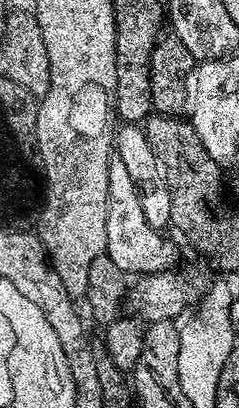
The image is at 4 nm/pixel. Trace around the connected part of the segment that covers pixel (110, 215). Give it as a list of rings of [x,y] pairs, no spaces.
[[[112,158],[109,162],[109,192],[105,214],[105,238],[107,239],[105,255],[113,258],[113,262],[124,274],[170,272],[177,264],[175,248],[163,235],[160,229],[153,228],[145,222],[139,191],[133,186],[133,180],[129,178],[125,162]]]

